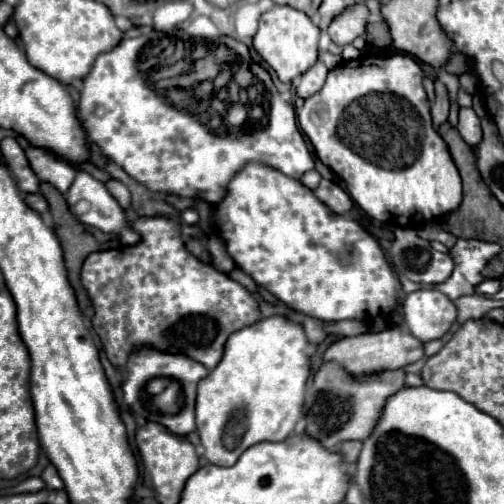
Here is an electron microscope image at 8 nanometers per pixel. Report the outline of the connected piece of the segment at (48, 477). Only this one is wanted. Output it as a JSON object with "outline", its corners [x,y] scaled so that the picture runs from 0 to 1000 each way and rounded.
{"outline":[[[95,923],[83,935],[83,950],[87,950],[87,958],[91,958],[95,970],[127,970],[127,958],[123,958],[123,950],[119,950],[119,942],[115,942],[115,935],[111,935],[107,923]]]}

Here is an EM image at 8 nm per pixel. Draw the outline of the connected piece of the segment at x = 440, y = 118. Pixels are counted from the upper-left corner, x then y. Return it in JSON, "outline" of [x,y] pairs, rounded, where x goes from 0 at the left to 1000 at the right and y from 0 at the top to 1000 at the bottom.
{"outline":[[[865,161],[865,200],[857,208],[857,244],[861,244],[865,256],[877,244],[885,244],[885,236],[889,236],[889,212],[893,212],[889,185],[885,185],[881,169],[873,161]]]}

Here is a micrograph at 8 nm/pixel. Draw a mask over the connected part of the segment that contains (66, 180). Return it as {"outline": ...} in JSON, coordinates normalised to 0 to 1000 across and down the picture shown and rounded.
{"outline":[[[60,292],[52,296],[56,304],[56,319],[63,319],[63,335],[71,335],[71,347],[79,351],[79,359],[91,359],[99,367],[107,367],[119,383],[131,383],[147,359],[151,335],[131,323],[127,315],[119,315],[115,308],[91,300],[91,296],[71,296]]]}

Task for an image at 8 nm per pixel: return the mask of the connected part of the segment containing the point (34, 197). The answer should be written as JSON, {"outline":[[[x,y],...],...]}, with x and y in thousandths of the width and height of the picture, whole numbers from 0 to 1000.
{"outline":[[[79,383],[52,387],[52,391],[48,391],[48,399],[52,399],[52,407],[56,407],[60,415],[67,415],[67,419],[75,419],[75,423],[95,419],[95,403],[91,403],[91,395],[87,395]]]}

